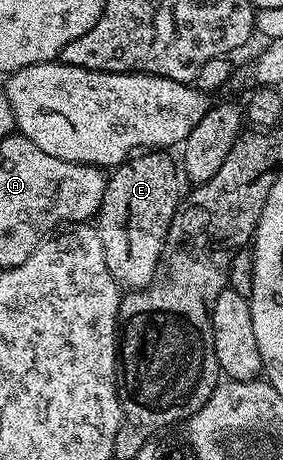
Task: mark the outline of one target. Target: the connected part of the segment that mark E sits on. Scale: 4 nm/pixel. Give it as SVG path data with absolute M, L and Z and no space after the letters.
M142 151L107 176L96 228L104 247L104 263L123 290L144 289L158 266L168 227L180 204L180 169L166 151Z

